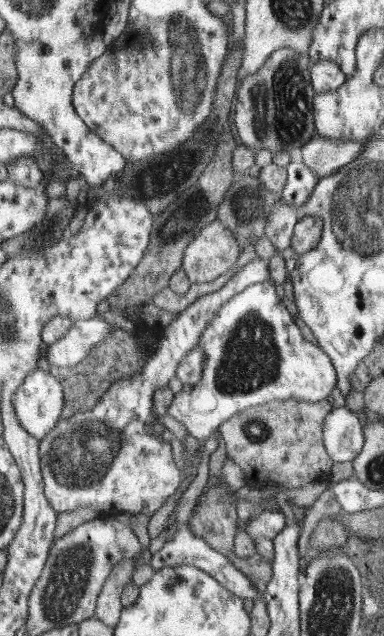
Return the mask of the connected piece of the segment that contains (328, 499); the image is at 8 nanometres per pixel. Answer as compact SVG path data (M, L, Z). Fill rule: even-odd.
M329 487L317 497L317 501L309 509L309 513L303 521L303 526L301 526L299 541L297 541L297 549L299 549L301 556L310 551L310 536L314 534L319 521L325 516L336 515L340 509L341 503L337 500L333 491L329 490Z

